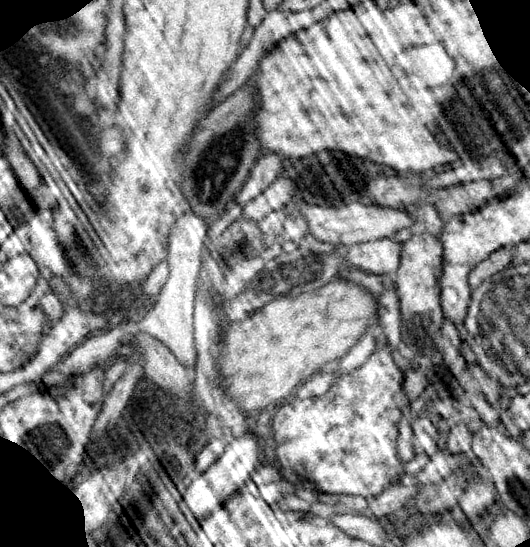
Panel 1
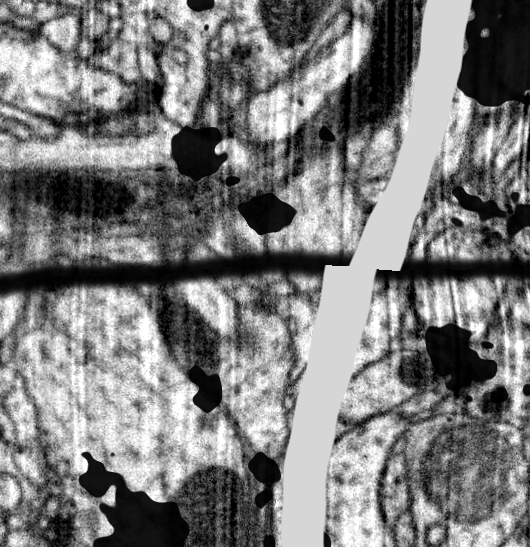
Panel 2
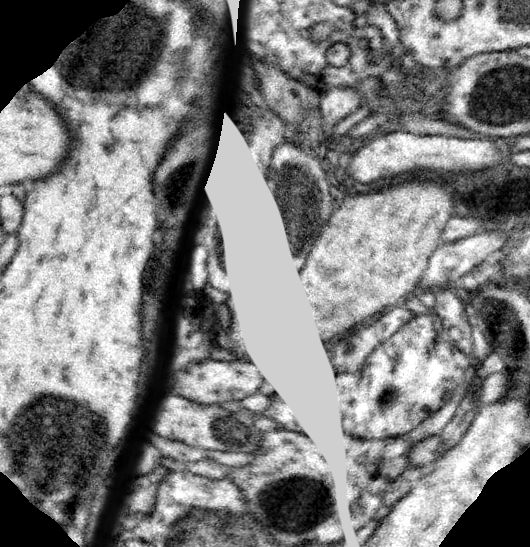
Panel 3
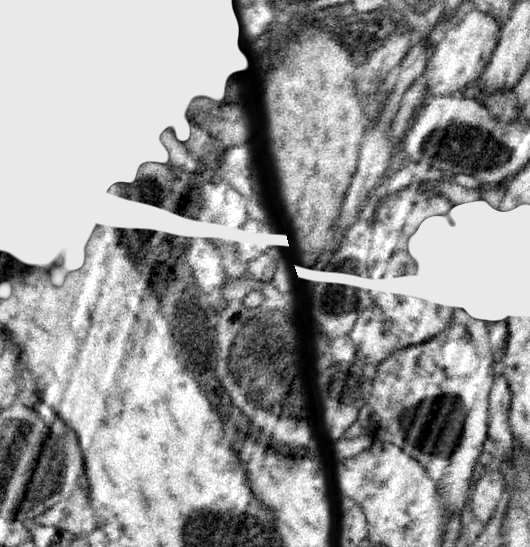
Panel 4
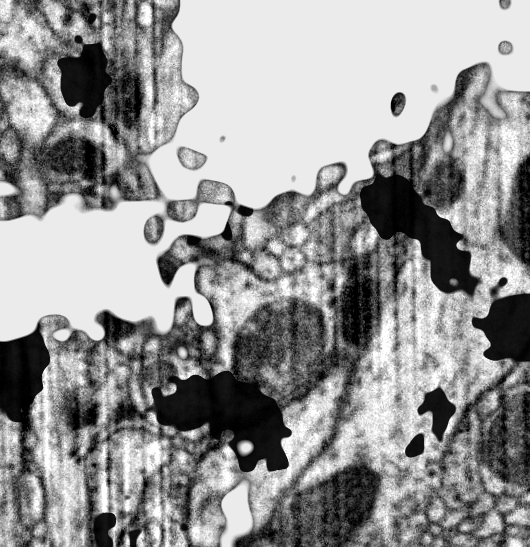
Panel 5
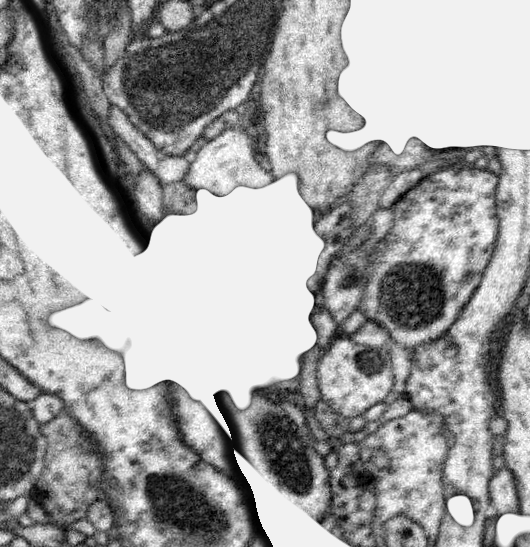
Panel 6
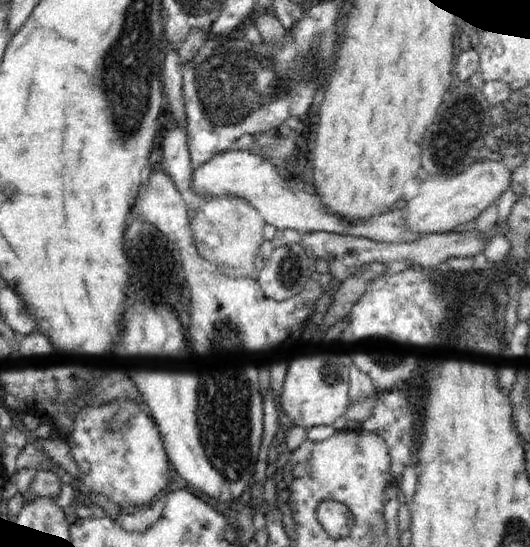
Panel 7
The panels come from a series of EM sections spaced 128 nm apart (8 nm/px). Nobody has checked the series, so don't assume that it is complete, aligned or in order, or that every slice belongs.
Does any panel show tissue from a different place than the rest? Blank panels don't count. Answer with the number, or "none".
none

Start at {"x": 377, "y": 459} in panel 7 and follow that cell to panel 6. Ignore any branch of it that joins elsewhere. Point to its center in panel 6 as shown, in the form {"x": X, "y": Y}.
{"x": 409, "y": 487}

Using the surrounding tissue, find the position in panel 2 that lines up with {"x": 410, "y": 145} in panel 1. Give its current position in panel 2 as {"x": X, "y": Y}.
{"x": 213, "y": 445}

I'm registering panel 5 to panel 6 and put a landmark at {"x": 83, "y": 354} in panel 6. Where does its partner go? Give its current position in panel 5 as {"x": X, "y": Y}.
{"x": 448, "y": 347}

